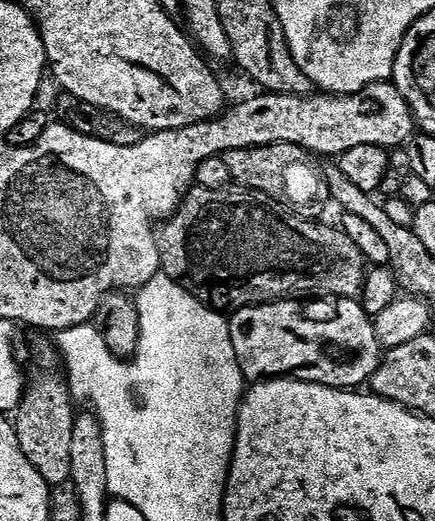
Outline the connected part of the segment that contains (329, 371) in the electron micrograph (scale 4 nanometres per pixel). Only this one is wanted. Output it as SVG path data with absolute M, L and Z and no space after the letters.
M316 297L311 301L257 303L254 307L235 312L228 328L240 371L248 381L288 377L293 373L304 373L300 371L308 367L307 382L344 389L344 379L360 379L367 384L382 362L380 337L373 316L365 313L363 302L352 297Z

